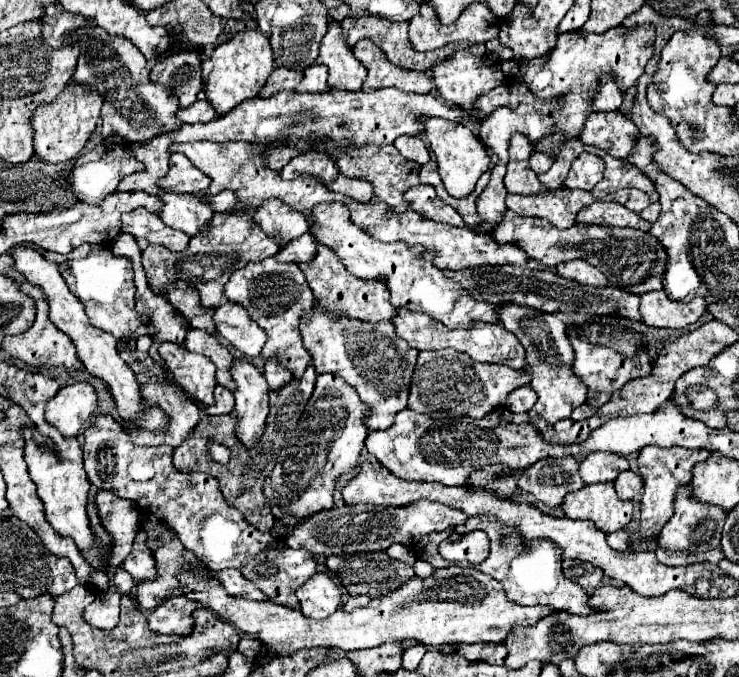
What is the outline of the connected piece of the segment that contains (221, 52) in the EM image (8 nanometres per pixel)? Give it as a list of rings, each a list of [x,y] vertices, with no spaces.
[[[244,30],[236,36],[232,36],[232,40],[220,44],[214,50],[212,62],[214,62],[214,68],[208,76],[206,96],[208,96],[210,106],[216,110],[216,116],[224,116],[226,112],[230,112],[234,106],[242,104],[244,100],[256,98],[260,94],[260,90],[264,88],[270,72],[274,70],[270,40],[260,30]]]

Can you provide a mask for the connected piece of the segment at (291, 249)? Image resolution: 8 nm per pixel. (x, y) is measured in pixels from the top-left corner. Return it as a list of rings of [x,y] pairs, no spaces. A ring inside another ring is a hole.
[[[304,234],[296,240],[290,240],[290,244],[286,244],[274,258],[280,262],[302,264],[312,260],[314,256],[316,256],[316,240],[310,234]]]

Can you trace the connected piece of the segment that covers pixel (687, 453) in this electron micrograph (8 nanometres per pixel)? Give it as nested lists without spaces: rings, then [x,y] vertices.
[[[644,446],[638,452],[638,470],[644,478],[644,494],[642,494],[642,518],[640,518],[640,536],[654,542],[654,538],[664,528],[666,520],[674,514],[674,494],[680,486],[690,484],[692,468],[698,462],[704,462],[710,456],[706,450],[688,450],[688,448],[660,448],[660,446]]]

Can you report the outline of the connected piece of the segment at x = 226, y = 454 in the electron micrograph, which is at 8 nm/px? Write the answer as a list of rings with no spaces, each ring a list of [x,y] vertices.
[[[210,444],[210,454],[216,462],[220,464],[228,464],[228,458],[230,458],[230,450],[222,444]]]

